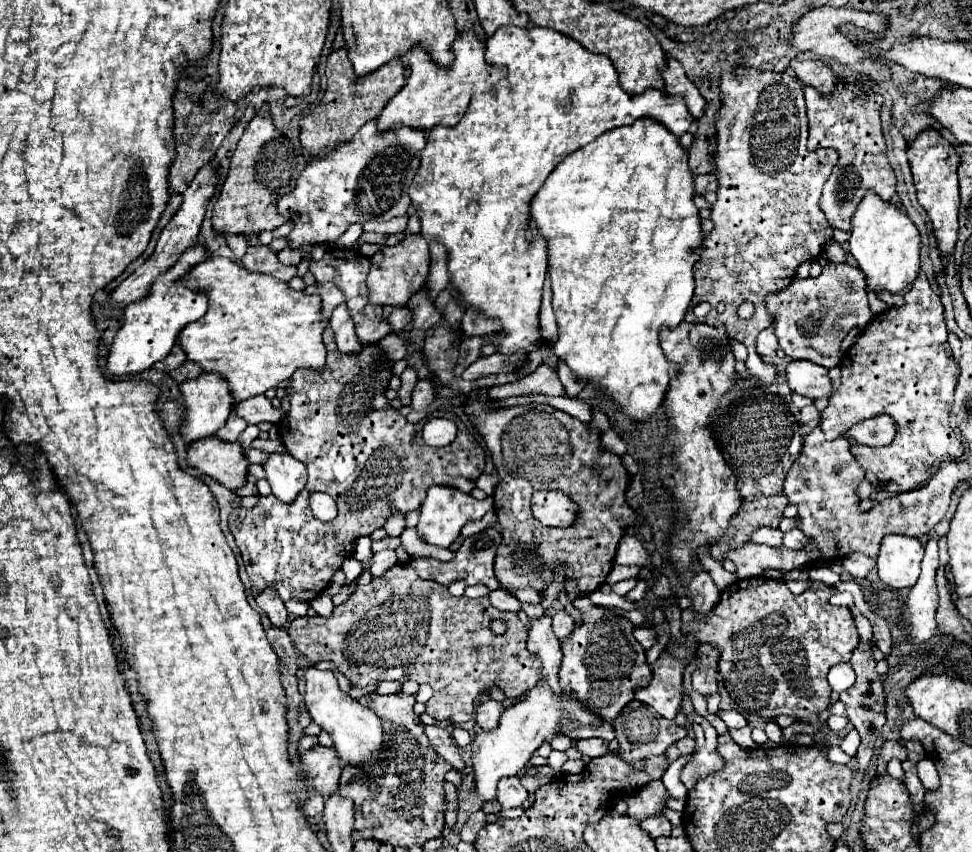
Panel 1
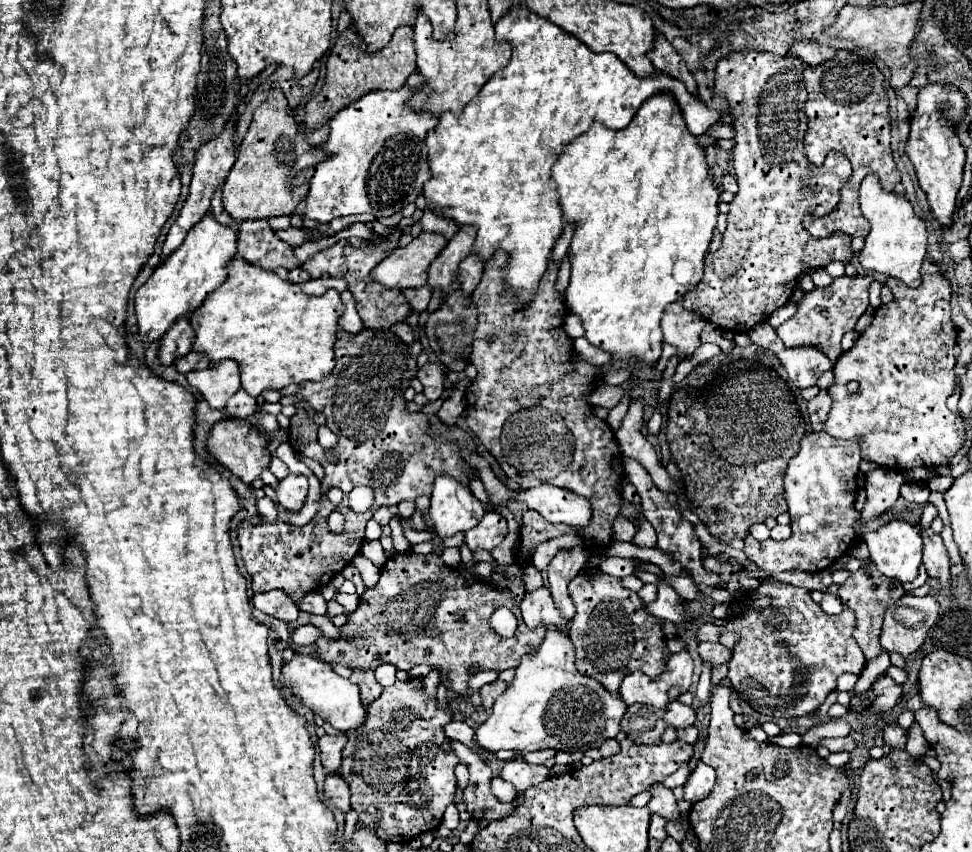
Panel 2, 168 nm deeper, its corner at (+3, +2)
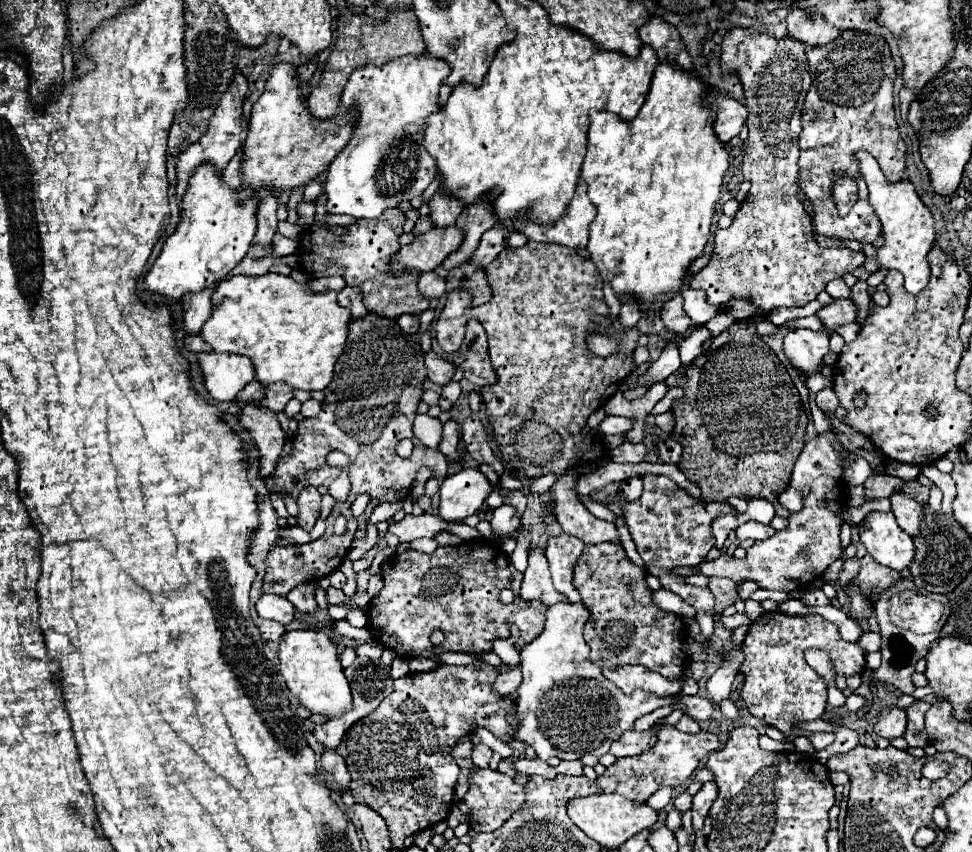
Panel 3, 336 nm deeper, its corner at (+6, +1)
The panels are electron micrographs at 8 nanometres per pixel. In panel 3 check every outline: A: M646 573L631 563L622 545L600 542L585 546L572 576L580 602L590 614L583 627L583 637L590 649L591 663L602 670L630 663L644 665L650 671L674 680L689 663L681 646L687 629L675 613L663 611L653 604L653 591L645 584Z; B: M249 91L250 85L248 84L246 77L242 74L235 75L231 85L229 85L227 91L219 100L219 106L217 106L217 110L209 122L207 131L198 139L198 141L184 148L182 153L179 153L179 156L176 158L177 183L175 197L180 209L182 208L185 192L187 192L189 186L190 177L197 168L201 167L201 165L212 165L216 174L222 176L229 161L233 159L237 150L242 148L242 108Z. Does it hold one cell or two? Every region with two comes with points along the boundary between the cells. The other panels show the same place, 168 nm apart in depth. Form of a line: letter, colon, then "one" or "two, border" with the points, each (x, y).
A: one
B: one

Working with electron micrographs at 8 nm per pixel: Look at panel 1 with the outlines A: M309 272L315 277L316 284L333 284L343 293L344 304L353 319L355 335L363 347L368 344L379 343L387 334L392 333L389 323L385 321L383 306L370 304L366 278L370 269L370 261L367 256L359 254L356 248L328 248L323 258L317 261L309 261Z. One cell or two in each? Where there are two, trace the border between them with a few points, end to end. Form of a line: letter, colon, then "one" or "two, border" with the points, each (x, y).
A: one

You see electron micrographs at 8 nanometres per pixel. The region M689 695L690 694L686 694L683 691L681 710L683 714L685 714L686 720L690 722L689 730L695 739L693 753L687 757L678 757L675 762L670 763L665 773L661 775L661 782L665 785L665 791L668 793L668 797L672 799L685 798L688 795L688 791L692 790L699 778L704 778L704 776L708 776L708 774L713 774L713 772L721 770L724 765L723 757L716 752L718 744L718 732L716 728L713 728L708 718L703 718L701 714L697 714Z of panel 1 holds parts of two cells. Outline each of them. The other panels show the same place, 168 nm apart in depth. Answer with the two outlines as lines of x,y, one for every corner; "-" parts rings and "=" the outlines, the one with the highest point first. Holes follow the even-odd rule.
683,691
681,697
681,710
686,720
690,722
689,730
695,739
690,760
683,766
680,773
681,783
687,787
687,791
692,790
699,778
721,770
724,765
723,757
716,752
718,732
710,724
708,718
697,714
689,695
=
690,756
678,757
675,762
671,762
670,766
665,770
665,773
661,775
661,782
665,785
665,791
668,793
668,797
685,798
688,795
687,787
681,783
680,773
683,766
690,760

